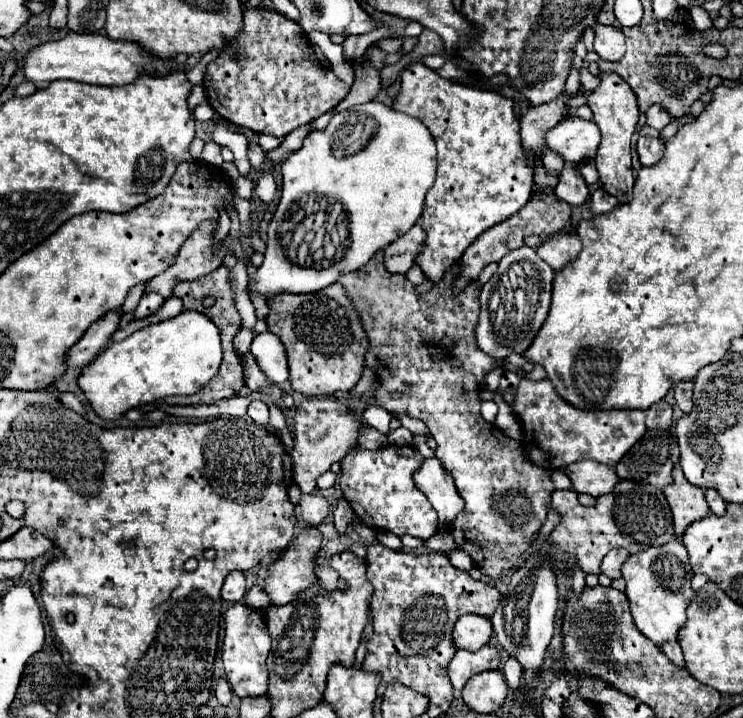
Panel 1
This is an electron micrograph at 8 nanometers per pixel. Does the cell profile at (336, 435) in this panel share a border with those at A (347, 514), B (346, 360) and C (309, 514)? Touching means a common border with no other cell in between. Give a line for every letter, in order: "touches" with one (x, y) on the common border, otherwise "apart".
A: apart
B: touches (319, 397)
C: touches (309, 493)

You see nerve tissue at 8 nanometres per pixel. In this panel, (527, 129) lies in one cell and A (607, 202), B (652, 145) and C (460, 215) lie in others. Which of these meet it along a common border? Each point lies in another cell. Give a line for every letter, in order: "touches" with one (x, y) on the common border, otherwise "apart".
A: apart
B: apart
C: touches (522, 142)

